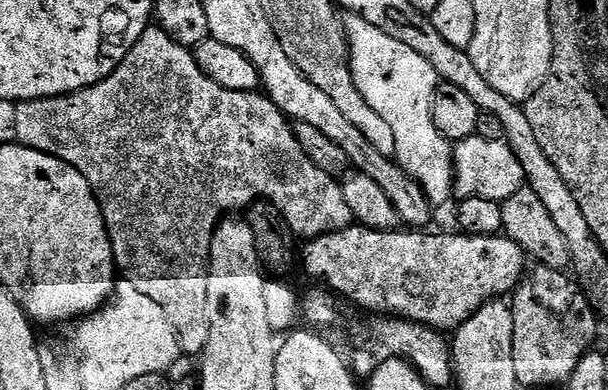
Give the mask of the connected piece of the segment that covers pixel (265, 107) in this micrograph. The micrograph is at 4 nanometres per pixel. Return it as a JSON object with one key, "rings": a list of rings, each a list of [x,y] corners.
{"rings":[[[157,26],[146,28],[142,37],[136,42],[136,46],[132,46],[132,50],[128,50],[124,62],[120,62],[118,69],[106,80],[101,80],[99,84],[88,86],[84,90],[74,92],[71,96],[53,96],[43,100],[21,101],[16,108],[16,134],[18,135],[17,143],[60,158],[68,166],[80,170],[80,174],[84,174],[84,178],[88,178],[88,186],[92,186],[92,194],[104,214],[117,271],[128,282],[132,282],[132,286],[136,286],[136,290],[140,290],[140,294],[152,298],[152,302],[156,302],[156,306],[160,306],[164,310],[164,314],[168,314],[168,322],[172,322],[178,335],[178,345],[182,356],[186,358],[188,356],[201,357],[208,346],[210,251],[214,232],[224,218],[231,214],[241,213],[258,201],[275,204],[280,210],[280,214],[288,222],[295,237],[306,236],[307,241],[315,240],[318,236],[328,236],[333,232],[342,232],[355,223],[352,210],[348,210],[348,202],[344,202],[342,184],[335,177],[324,174],[324,170],[317,168],[306,157],[300,142],[294,136],[291,121],[271,102],[269,96],[261,91],[237,92],[216,86],[216,82],[209,80],[204,74],[204,70],[200,70],[200,66],[196,66],[193,51],[177,44],[165,30]]]}

